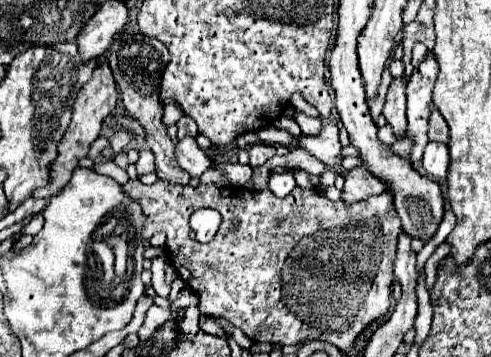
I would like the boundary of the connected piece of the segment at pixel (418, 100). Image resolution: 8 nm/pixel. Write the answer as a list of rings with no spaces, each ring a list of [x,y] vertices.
[[[428,50],[426,58],[414,68],[408,78],[406,98],[408,98],[408,128],[404,138],[412,140],[412,150],[408,156],[410,164],[422,160],[424,146],[428,144],[428,116],[432,104],[432,88],[438,78],[438,60],[432,50]]]

